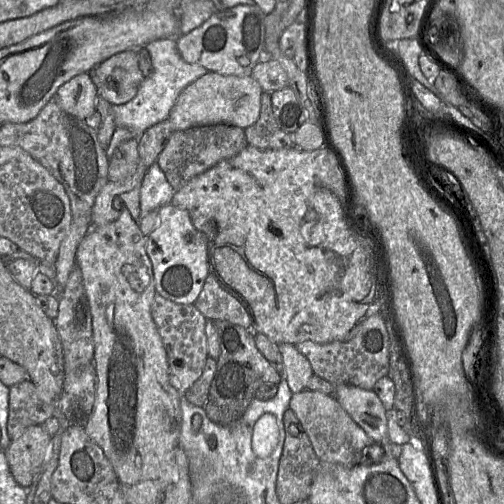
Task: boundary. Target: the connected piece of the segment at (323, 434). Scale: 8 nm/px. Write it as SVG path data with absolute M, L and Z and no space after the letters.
M305 389L292 395L289 407L294 411L307 433L320 463L353 467L358 464L373 464L379 462L384 455L384 451L388 456L393 456L397 460L400 456L402 445L393 443L378 444L374 442L352 420L335 396Z

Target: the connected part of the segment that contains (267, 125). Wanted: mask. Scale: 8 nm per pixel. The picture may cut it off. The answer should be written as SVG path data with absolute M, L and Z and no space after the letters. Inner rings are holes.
M271 93L261 94L261 108L258 120L244 129L248 145L259 149L284 149L295 146L293 133L279 128L273 114Z

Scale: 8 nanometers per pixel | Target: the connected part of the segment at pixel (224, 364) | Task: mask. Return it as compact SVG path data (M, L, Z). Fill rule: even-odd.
M225 320L212 322L218 335L220 355L216 360L216 372L204 409L212 422L220 426L230 427L243 417L261 384L278 385L282 376L258 350L252 331Z

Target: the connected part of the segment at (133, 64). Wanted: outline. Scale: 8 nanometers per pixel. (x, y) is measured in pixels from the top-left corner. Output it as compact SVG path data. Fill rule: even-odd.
M138 49L117 53L96 67L98 95L112 105L132 100L145 79L139 68Z

